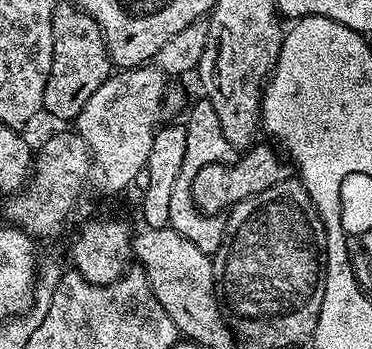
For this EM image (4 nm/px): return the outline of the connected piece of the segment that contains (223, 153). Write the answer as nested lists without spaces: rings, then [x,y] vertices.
[[[197,97],[198,100],[192,106],[188,119],[183,123],[186,128],[186,156],[182,160],[182,172],[178,172],[178,180],[174,180],[174,192],[170,195],[170,220],[171,229],[178,231],[194,248],[202,248],[209,256],[216,256],[221,253],[224,245],[224,224],[223,217],[214,214],[204,214],[197,208],[194,202],[194,176],[202,172],[208,164],[215,162],[227,163],[233,157],[234,147],[226,140],[222,132],[222,124],[218,120],[218,112],[214,112],[214,104],[206,97]]]

